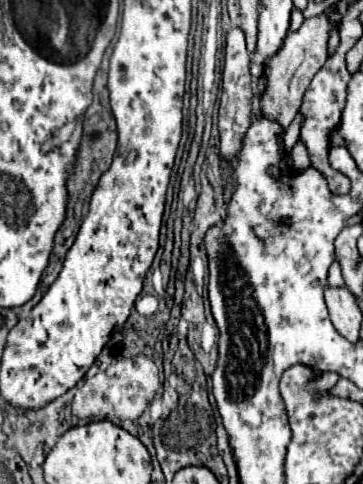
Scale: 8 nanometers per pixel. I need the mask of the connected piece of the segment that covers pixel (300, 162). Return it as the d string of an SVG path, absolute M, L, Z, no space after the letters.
M299 139L298 143L294 145L294 149L290 151L292 155L292 161L294 161L294 169L296 171L304 171L308 165L310 165L310 155L308 155L308 149L306 145Z

